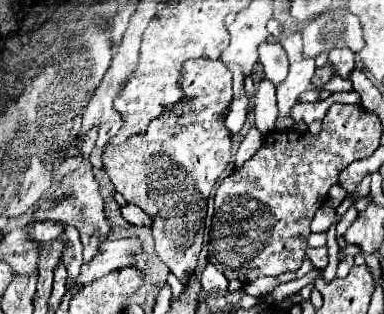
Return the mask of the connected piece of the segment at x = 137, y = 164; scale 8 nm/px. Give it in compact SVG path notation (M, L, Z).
M196 58L182 64L182 98L174 106L166 108L158 118L148 122L148 128L140 134L130 136L122 144L104 146L104 170L126 202L140 206L152 218L152 236L160 260L170 268L180 282L194 274L198 254L202 250L202 234L206 226L206 202L216 180L222 176L232 158L232 138L224 126L224 110L232 100L232 72L220 60Z

